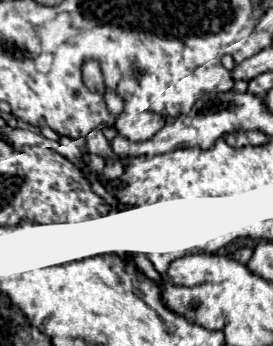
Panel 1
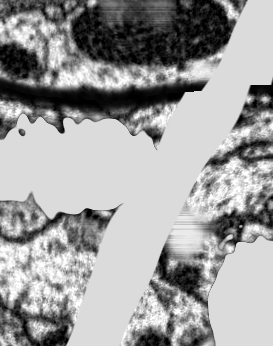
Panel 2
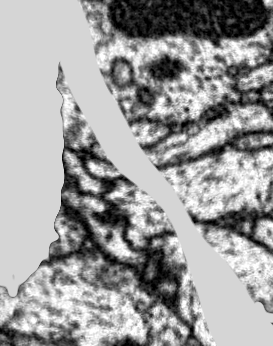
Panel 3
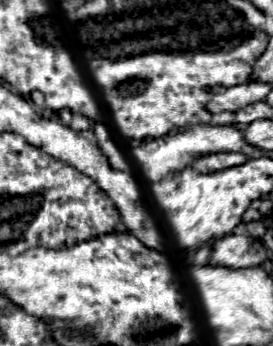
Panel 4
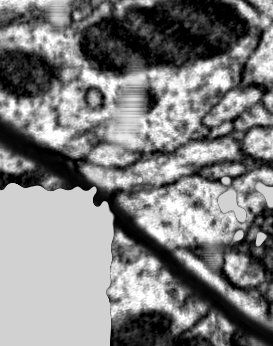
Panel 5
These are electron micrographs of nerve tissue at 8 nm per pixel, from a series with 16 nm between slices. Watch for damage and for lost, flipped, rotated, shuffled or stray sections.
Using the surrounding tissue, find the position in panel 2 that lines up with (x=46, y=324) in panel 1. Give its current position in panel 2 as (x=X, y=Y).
(x=19, y=305)

